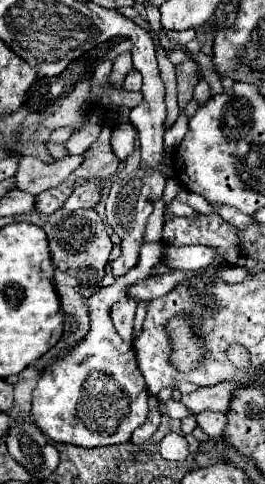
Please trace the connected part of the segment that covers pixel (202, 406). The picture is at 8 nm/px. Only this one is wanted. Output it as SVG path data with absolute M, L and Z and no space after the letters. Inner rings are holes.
M219 383L215 387L199 387L197 391L183 395L181 403L189 409L191 415L199 415L203 411L225 413L229 409L229 399L235 389L237 389L237 383Z

